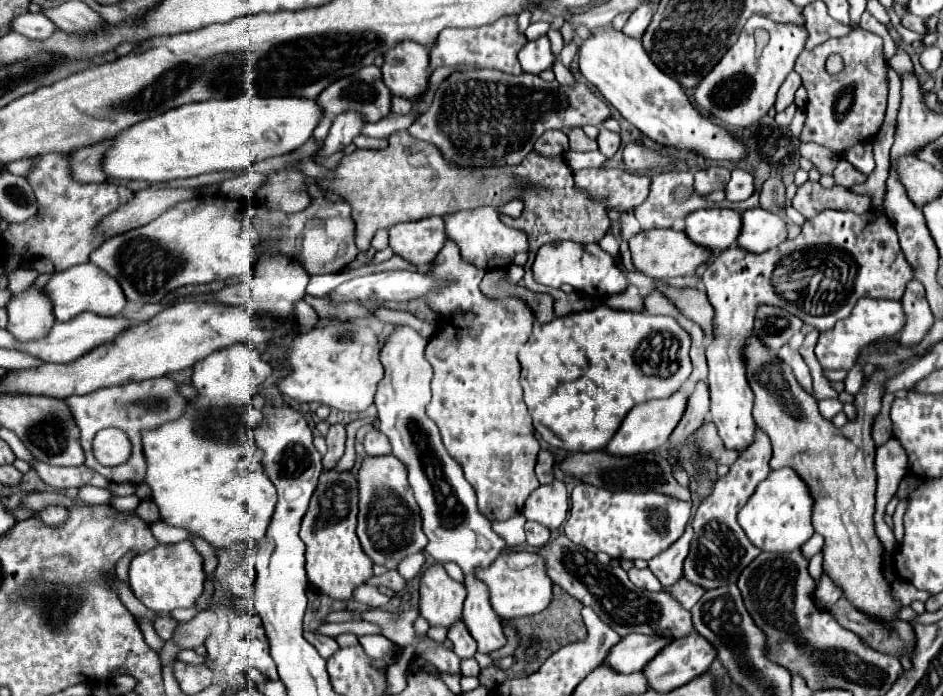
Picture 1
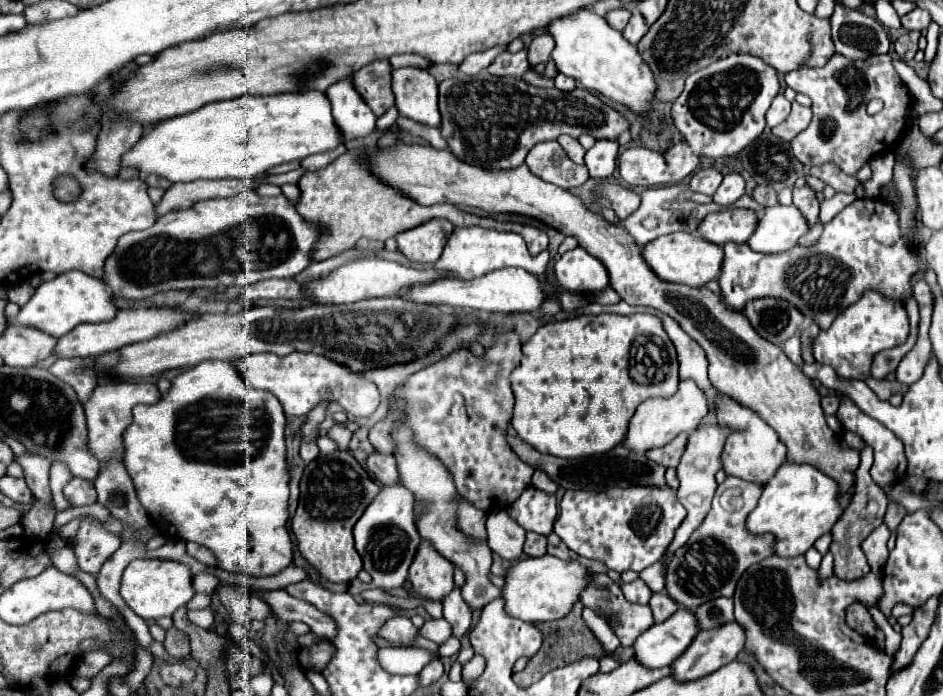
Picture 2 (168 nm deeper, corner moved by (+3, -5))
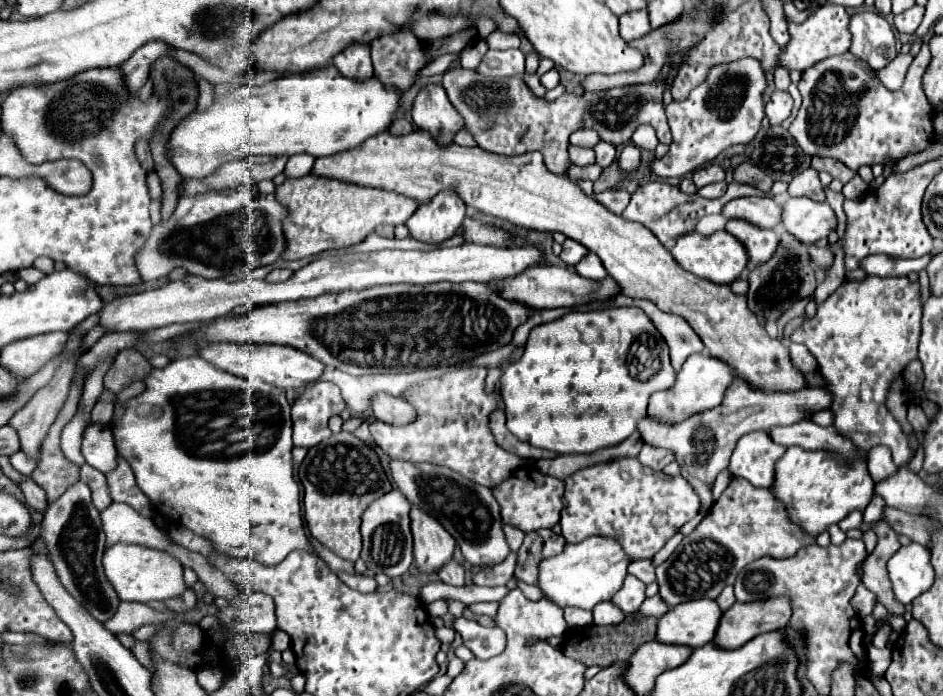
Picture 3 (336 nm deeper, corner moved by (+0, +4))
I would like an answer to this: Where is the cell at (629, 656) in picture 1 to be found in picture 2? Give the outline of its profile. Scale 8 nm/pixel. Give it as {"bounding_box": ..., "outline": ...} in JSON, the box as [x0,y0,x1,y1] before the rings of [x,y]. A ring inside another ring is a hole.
{"bounding_box":[634,608,698,668],"outline":[[[682,608],[672,618],[650,626],[634,642],[634,660],[644,668],[670,666],[698,634],[696,618]]]}

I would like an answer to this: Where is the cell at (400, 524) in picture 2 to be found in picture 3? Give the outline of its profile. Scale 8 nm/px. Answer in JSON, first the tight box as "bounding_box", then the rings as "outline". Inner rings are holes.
{"bounding_box":[361,489,413,577],"outline":[[[393,489],[391,493],[379,497],[375,503],[371,503],[363,515],[361,515],[361,535],[363,535],[363,551],[361,559],[373,573],[383,573],[387,577],[399,577],[403,575],[411,563],[413,563],[413,541],[411,541],[411,529],[409,529],[409,509],[411,503],[399,489]]]}

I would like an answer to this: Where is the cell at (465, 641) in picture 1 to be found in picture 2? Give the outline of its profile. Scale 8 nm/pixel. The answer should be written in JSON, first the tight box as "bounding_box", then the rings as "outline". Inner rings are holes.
{"bounding_box":[444,588,472,638],"outline":[[[454,588],[448,598],[444,598],[444,618],[452,626],[452,634],[456,638],[464,638],[472,630],[472,612],[468,604],[460,596],[460,588]]]}

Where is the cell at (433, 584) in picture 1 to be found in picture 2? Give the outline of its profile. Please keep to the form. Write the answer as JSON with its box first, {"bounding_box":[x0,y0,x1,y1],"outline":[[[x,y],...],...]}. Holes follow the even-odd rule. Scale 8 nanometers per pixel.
{"bounding_box":[408,540,454,602],"outline":[[[422,540],[408,576],[414,592],[430,602],[442,602],[454,590],[452,574],[454,566]]]}

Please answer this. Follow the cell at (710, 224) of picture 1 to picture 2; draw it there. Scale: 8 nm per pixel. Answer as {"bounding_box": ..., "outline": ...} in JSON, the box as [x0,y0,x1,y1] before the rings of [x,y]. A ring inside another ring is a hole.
{"bounding_box":[698,208,756,246],"outline":[[[744,208],[708,214],[698,224],[700,236],[718,246],[724,246],[728,242],[744,244],[752,236],[754,228],[756,228],[756,212]]]}

